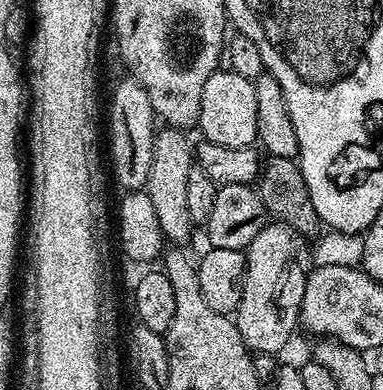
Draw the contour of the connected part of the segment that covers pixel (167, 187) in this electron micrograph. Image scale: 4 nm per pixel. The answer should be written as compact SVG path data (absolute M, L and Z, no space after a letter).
M161 126L156 129L153 137L153 161L151 174L145 183L144 191L148 192L152 204L155 206L155 215L159 218L161 233L166 241L181 246L181 243L195 231L193 219L187 214L187 182L189 175L195 170L195 148L184 131L179 128Z

